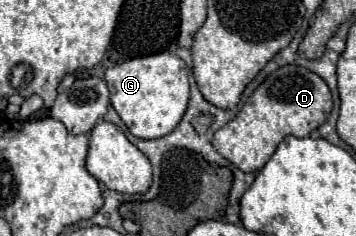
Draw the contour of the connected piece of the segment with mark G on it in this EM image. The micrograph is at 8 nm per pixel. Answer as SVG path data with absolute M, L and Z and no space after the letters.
M160 52L152 56L132 58L108 68L104 80L108 84L110 102L114 110L128 126L130 134L136 138L146 140L162 138L170 134L184 116L190 86L188 86L188 68L178 56Z

